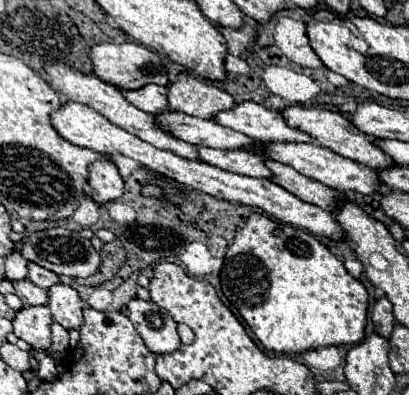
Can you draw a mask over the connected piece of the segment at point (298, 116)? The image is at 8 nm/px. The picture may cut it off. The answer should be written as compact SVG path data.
M289 106L285 110L281 110L281 116L285 120L287 126L301 130L305 134L309 134L313 140L317 140L321 146L333 150L339 156L345 156L353 162L359 162L363 166L369 166L373 170L377 168L387 168L393 164L393 160L389 160L389 156L385 156L381 152L381 148L375 146L375 138L373 136L365 136L363 132L357 132L357 128L353 128L353 124L347 120L347 116L339 114L339 112L331 112L331 110L323 110L323 108L303 108L303 106Z

